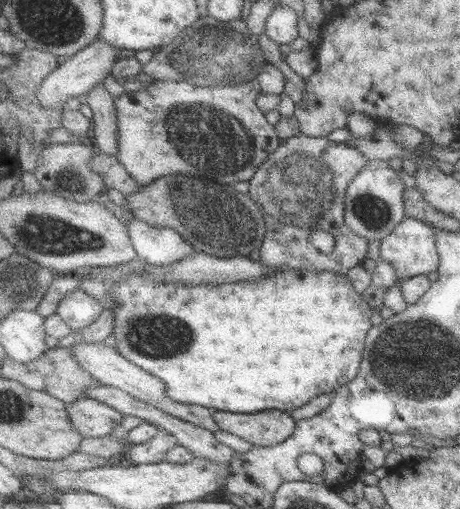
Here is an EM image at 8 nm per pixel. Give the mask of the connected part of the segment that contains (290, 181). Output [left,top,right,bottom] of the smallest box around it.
[249,135,368,274]

